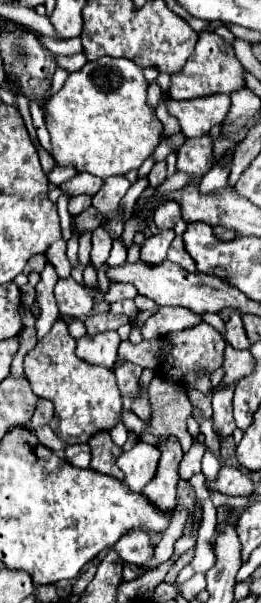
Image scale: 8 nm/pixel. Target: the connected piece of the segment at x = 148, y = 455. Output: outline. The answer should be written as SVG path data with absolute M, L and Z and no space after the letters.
M137 442L129 452L117 458L117 466L125 472L125 484L133 492L141 492L155 476L159 450L147 442Z

